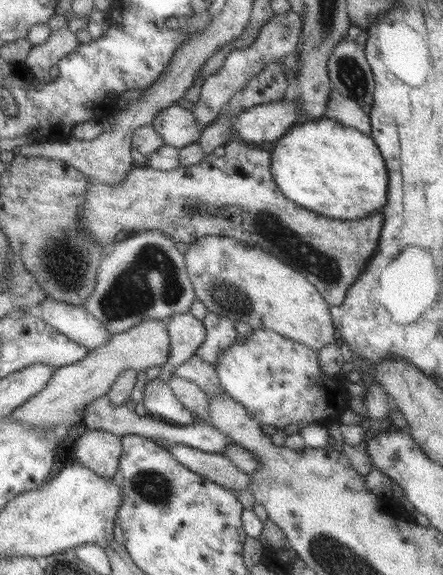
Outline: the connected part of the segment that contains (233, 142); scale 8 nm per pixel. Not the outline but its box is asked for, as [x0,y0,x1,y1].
[78,136,383,307]

